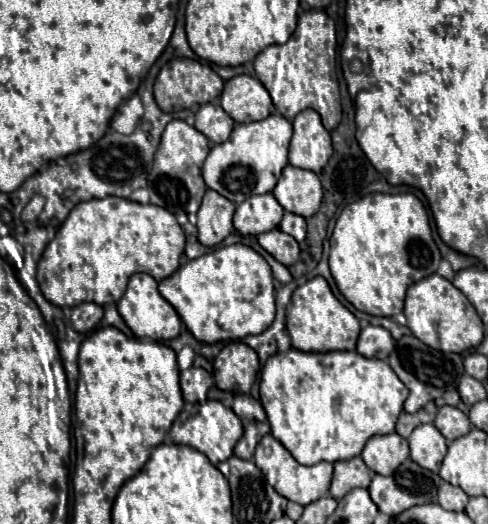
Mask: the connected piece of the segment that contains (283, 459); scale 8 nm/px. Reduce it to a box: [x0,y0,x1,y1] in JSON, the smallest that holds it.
[254,434,332,506]

